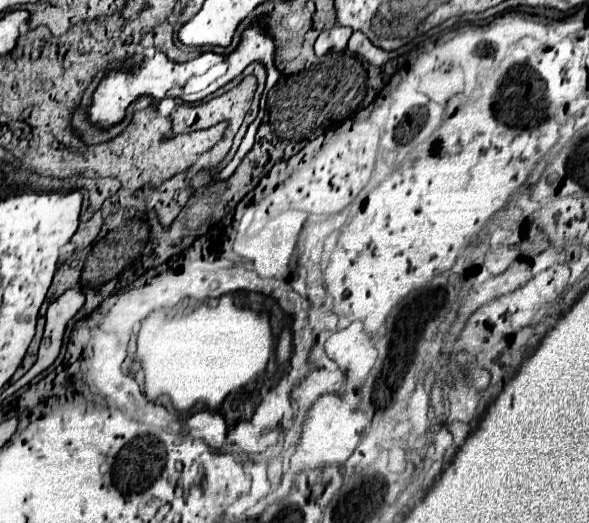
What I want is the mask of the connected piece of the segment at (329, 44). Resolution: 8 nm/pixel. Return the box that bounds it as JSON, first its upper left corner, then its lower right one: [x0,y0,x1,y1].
[314,24,352,56]

